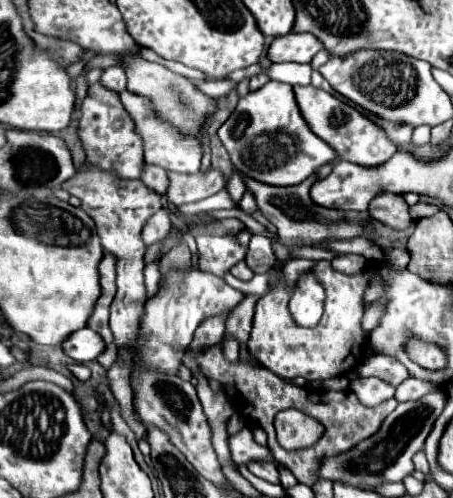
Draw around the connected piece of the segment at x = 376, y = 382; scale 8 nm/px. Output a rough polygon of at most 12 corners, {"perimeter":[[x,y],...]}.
{"perimeter":[[379,377],[351,381],[351,391],[367,407],[395,395]]}

